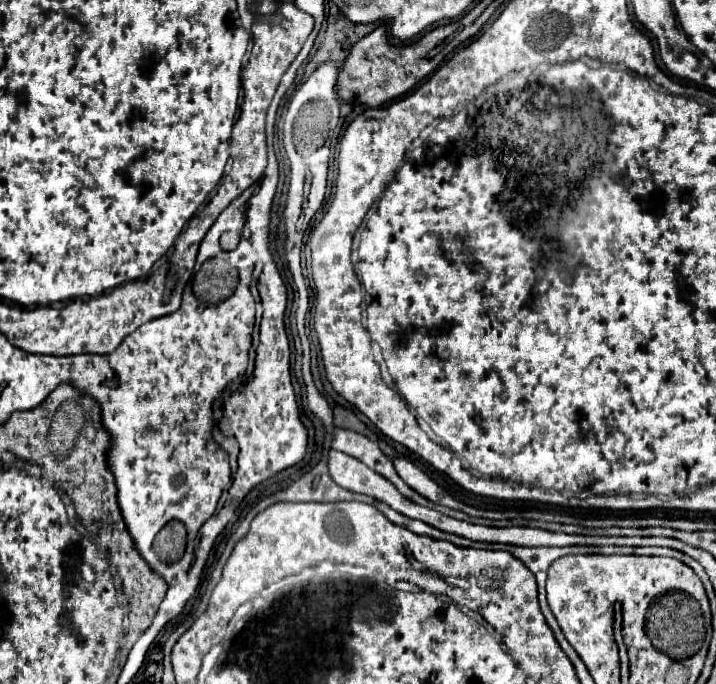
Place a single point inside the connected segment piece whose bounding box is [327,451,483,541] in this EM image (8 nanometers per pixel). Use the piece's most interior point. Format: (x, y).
(349, 473)

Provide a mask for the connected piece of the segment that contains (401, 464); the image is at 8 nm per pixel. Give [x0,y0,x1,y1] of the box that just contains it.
[393,459,429,499]

